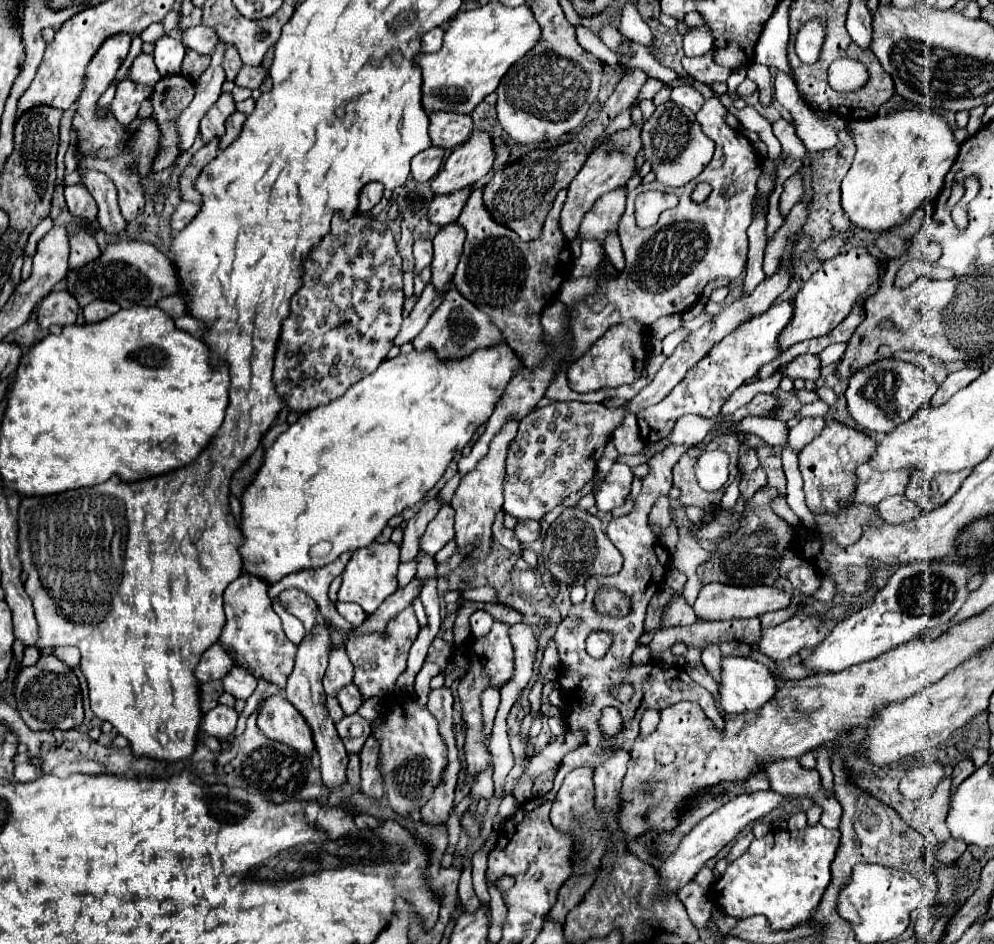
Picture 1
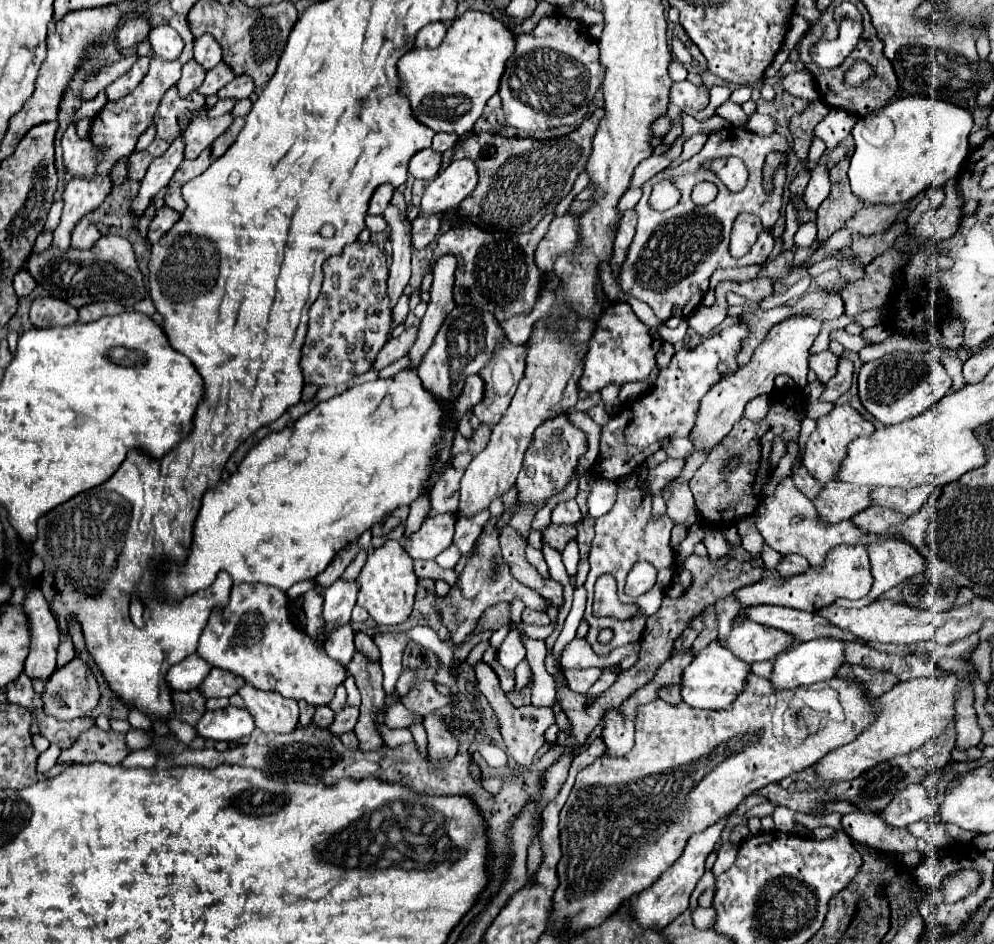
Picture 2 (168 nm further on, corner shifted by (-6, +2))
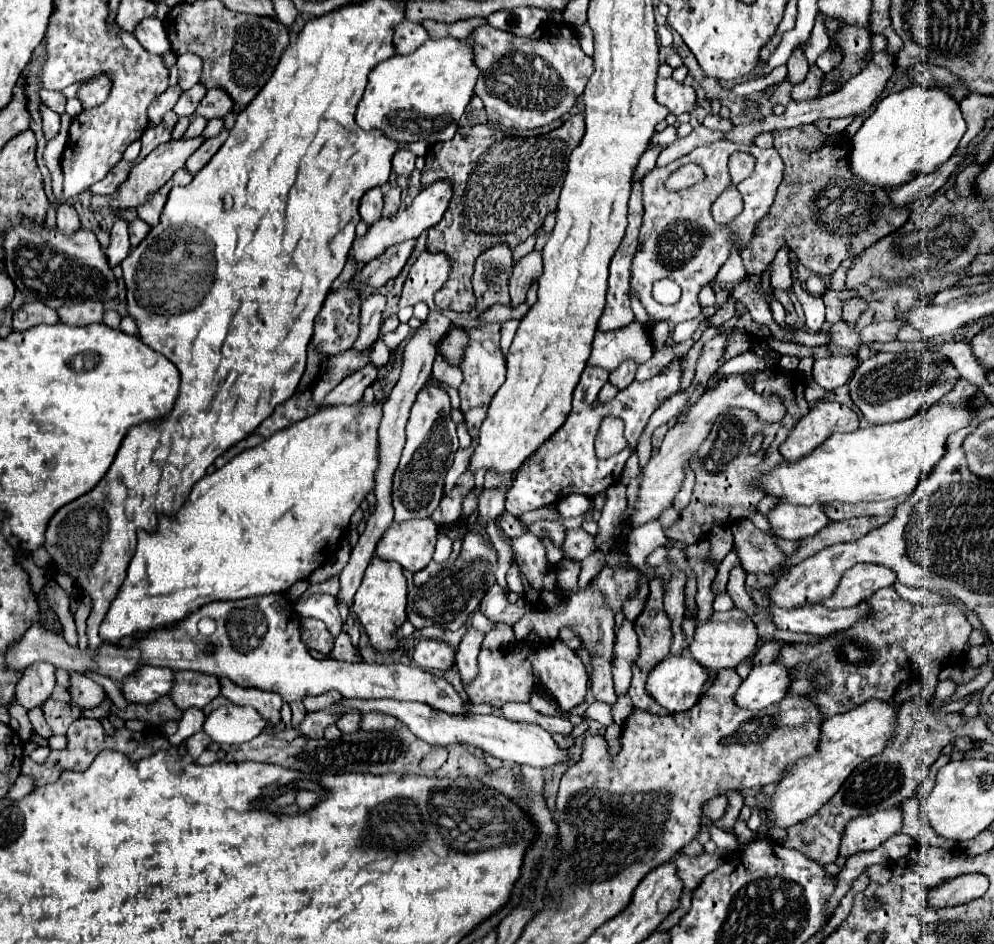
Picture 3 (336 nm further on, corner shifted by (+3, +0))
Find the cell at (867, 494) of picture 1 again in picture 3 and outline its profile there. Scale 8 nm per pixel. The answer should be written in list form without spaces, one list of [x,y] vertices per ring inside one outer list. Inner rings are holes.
[[[778,504],[768,512],[770,532],[782,540],[800,540],[806,536],[814,536],[822,530],[830,520],[824,514],[824,506],[792,506]]]

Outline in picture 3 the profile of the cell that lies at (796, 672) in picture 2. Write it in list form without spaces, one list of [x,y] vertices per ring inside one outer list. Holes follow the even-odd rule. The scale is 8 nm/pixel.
[[[772,662],[766,666],[754,666],[746,680],[734,694],[734,702],[746,710],[762,710],[776,704],[786,696],[790,686],[790,676],[784,664]]]

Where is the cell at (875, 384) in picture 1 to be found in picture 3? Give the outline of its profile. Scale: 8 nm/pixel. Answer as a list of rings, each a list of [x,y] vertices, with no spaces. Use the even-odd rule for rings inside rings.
[[[926,348],[916,352],[878,352],[854,370],[850,378],[850,398],[870,424],[890,424],[930,408],[946,396],[960,378],[946,356]]]

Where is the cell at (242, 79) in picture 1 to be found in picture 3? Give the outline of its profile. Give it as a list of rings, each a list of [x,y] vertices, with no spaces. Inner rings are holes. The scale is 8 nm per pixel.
[[[208,90],[206,96],[202,98],[202,102],[196,108],[196,114],[212,120],[212,118],[224,118],[230,110],[232,110],[234,102],[230,100],[230,96],[226,96],[226,92],[222,90]]]

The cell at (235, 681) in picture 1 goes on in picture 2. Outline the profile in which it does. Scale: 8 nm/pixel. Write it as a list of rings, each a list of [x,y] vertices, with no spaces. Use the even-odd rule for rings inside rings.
[[[213,668],[211,674],[205,678],[205,682],[199,686],[201,694],[207,698],[219,698],[219,696],[233,696],[239,692],[239,688],[247,684],[241,676],[235,676],[233,672],[223,672],[221,668]]]

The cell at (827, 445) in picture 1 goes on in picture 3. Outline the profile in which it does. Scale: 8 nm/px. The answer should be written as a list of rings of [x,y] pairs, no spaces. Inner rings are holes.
[[[818,400],[810,412],[800,418],[794,432],[780,444],[780,454],[786,460],[802,458],[820,446],[834,432],[852,432],[858,428],[858,416],[854,410],[840,402]]]

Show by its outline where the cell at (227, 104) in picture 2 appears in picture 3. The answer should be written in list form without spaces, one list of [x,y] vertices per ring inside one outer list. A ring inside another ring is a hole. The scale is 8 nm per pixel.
[[[202,116],[194,118],[194,120],[190,122],[190,126],[188,126],[188,130],[184,132],[182,138],[194,138],[194,136],[198,136],[198,134],[204,130],[204,126],[206,126],[206,120],[204,120]]]

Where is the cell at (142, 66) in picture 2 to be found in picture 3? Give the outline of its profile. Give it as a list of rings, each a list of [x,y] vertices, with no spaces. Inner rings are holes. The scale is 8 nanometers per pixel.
[[[98,76],[90,82],[86,82],[84,86],[80,86],[76,98],[82,102],[82,108],[84,110],[90,110],[98,104],[102,104],[110,94],[110,78],[106,76]]]

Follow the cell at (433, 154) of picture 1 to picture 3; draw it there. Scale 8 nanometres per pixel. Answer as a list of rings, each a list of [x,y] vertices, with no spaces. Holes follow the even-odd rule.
[[[398,150],[392,158],[392,168],[396,174],[410,176],[414,170],[414,162],[416,162],[416,156],[410,150]]]

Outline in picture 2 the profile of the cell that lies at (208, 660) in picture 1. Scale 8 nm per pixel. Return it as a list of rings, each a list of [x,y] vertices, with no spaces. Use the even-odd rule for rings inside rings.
[[[191,654],[181,664],[173,666],[167,674],[167,682],[173,690],[193,690],[205,680],[207,672],[211,672],[211,664],[207,660],[199,660],[199,656]]]

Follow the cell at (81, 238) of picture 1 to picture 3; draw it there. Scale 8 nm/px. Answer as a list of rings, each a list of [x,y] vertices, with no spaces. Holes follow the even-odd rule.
[[[62,202],[56,210],[56,226],[64,234],[74,234],[74,230],[80,228],[78,214],[70,202]]]

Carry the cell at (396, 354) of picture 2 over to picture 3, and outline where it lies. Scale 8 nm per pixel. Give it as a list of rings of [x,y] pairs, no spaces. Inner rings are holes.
[[[366,364],[364,368],[352,372],[350,376],[346,376],[320,404],[320,408],[326,406],[334,406],[334,404],[356,404],[362,400],[362,394],[366,390],[366,386],[372,384],[372,380],[376,378],[378,368],[374,368],[372,364]]]

